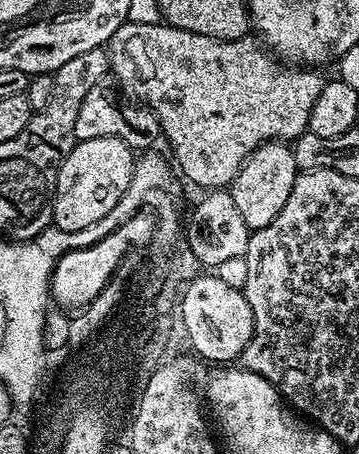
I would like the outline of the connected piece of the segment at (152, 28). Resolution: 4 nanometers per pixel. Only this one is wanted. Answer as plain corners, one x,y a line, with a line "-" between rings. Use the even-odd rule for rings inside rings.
126,22
121,24
119,30
115,30
115,34
110,38
107,51
112,79
117,79
118,82
116,81
116,83
130,97
135,98
136,103
144,104
145,107
151,109
157,115
162,137
166,141
169,139
169,148
173,151
174,157
172,156
172,159
175,161
175,164
175,159
177,159
178,165
176,164
176,167
179,169
179,172
179,167
181,167
182,174
191,183
198,184
201,190
221,190
226,186
232,185
234,178
239,174
239,170
245,165
245,159
261,144
268,144
270,140
293,142
296,141
298,136
302,136
309,126
311,106
315,106
315,98
319,98
319,90
323,90
323,86
327,82
326,77
321,77
317,73
320,71
314,70
312,67
286,66
284,63
278,62
256,39
216,40
215,38
207,38
199,34
191,34
182,28
172,28
170,24
164,22
156,24
131,24

